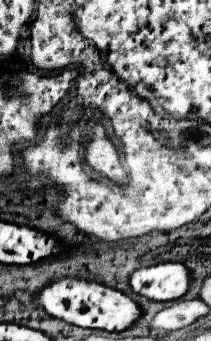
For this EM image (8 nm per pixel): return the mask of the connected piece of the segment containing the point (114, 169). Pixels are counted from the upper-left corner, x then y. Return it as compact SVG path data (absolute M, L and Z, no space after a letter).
M101 124L95 126L93 134L91 134L91 140L85 148L85 162L97 170L99 174L123 184L127 180L127 174L119 162L119 156L117 156L117 150L115 146L111 144L109 136L105 134L105 128Z

